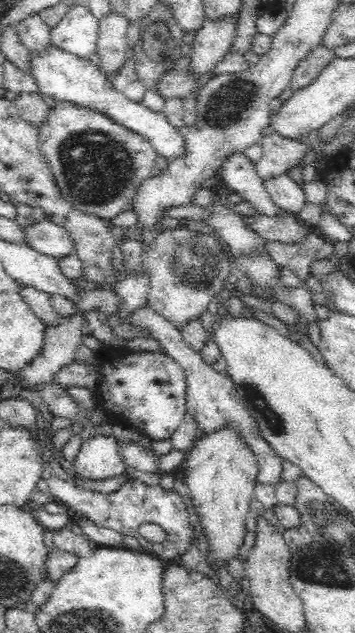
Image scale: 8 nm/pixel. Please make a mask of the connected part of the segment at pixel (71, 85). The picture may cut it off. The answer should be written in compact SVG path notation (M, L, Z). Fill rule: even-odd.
M54 45L47 50L44 56L34 58L31 54L31 57L33 57L31 75L36 85L38 85L39 93L50 102L68 102L111 119L114 123L122 125L123 128L129 129L132 133L146 138L152 144L156 153L160 155L160 157L167 159L167 161L182 159L182 157L188 153L184 133L185 129L180 129L177 125L172 124L163 111L155 112L141 102L128 99L122 92L114 89L113 83L106 77L106 74L100 71L95 65L92 65L87 59L78 58L62 52L60 49L54 47Z

